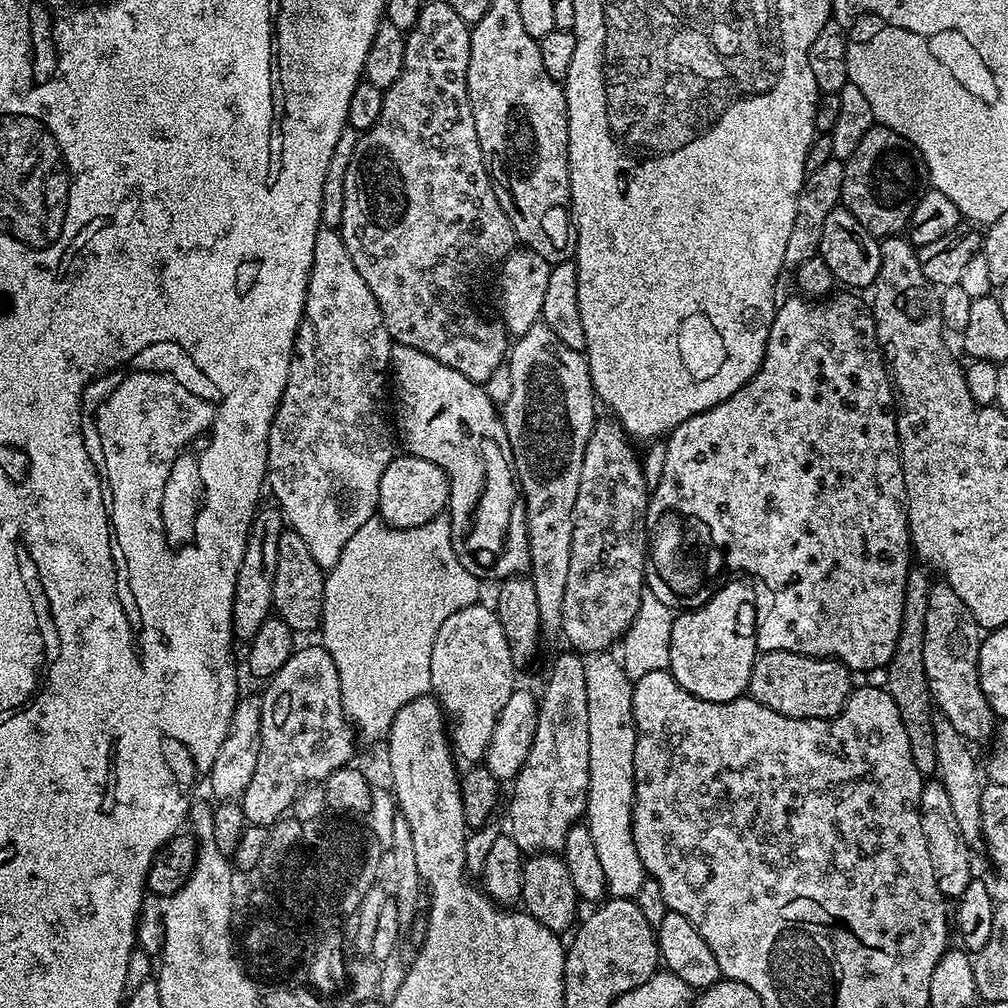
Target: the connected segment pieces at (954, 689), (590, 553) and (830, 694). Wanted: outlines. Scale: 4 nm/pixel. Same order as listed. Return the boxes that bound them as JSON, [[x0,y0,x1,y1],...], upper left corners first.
[[922,583,998,738],[562,419,650,654],[747,650,854,720]]

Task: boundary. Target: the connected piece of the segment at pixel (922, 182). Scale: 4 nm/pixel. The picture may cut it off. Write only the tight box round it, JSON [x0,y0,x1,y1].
[840,126,928,238]

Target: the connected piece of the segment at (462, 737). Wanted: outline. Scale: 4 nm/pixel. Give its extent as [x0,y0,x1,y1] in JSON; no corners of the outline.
[430,602,518,766]

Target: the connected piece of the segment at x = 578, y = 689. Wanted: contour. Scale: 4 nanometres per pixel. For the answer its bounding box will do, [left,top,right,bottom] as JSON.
[508,650,590,854]

